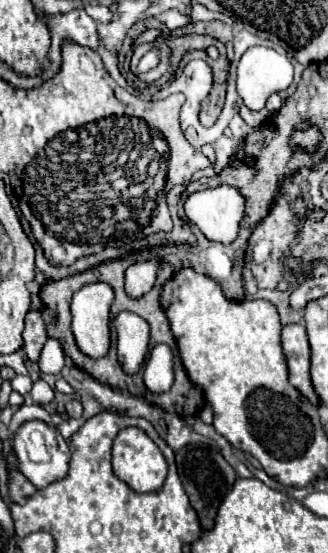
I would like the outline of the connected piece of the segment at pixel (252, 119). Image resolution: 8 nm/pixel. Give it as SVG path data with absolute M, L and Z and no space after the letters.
M246 106L240 108L240 116L242 116L242 120L244 120L248 126L252 126L252 128L260 128L260 124L264 124L264 122L270 118L270 114L268 114L266 108L260 110L260 112L250 112Z

